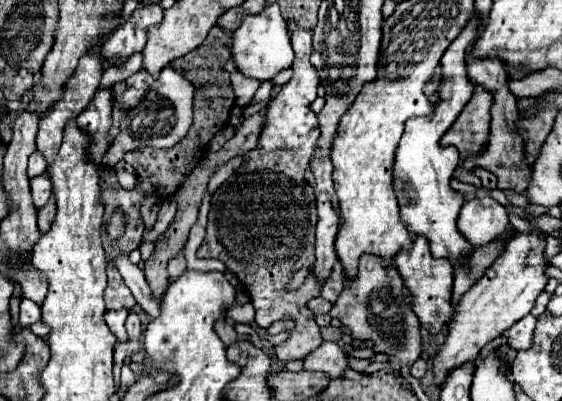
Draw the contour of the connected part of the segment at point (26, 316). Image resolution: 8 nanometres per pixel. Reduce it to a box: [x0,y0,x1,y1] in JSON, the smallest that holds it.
[21,298,41,326]

